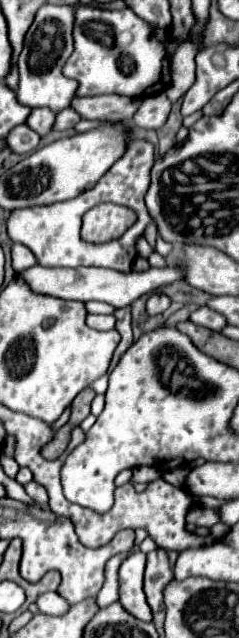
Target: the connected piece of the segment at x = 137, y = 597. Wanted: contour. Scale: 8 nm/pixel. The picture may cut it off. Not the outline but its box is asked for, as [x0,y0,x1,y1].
[118,550,152,622]

